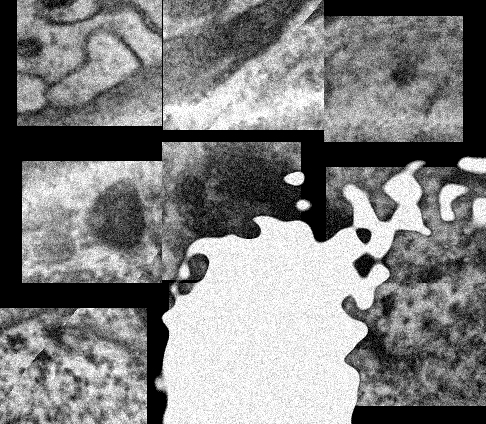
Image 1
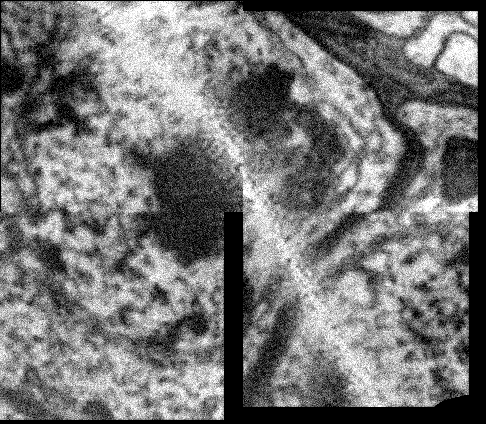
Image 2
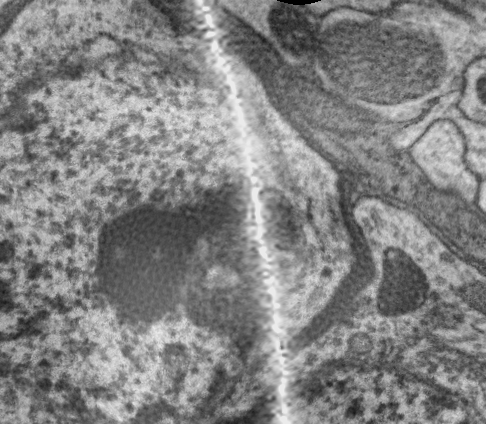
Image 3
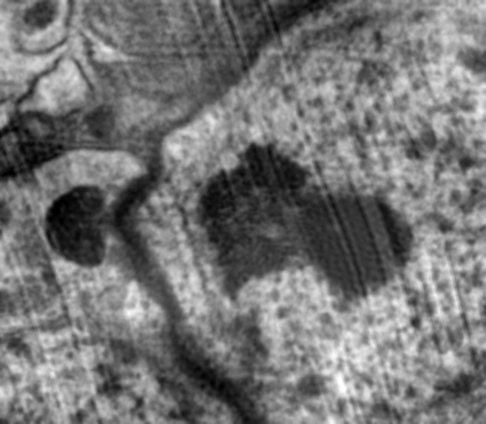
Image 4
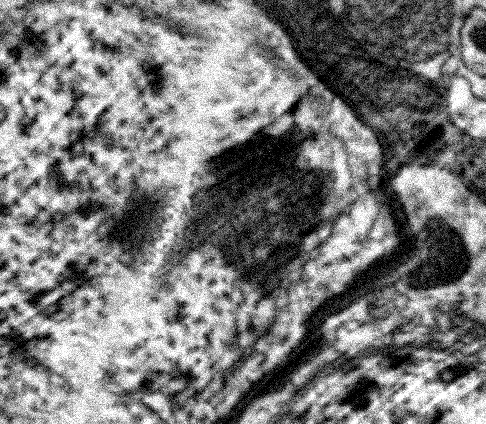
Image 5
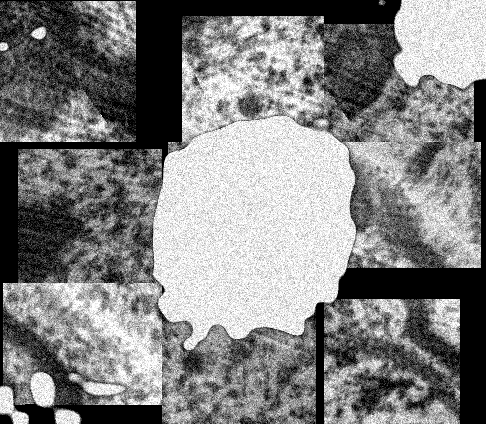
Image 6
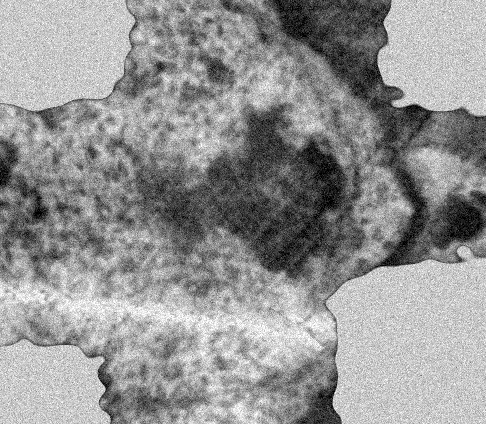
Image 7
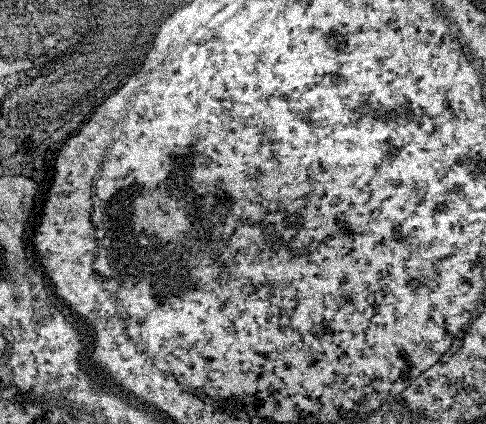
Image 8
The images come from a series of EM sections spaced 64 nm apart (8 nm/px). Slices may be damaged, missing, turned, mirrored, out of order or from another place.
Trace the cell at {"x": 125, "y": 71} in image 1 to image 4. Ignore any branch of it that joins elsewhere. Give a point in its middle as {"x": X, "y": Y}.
{"x": 56, "y": 93}

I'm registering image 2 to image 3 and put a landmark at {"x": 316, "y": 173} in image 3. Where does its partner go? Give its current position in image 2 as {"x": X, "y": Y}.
{"x": 348, "y": 82}

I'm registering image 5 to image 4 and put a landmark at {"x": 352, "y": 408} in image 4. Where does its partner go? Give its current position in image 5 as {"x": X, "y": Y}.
{"x": 136, "y": 378}

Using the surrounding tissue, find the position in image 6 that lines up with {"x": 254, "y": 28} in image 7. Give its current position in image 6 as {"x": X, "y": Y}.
{"x": 408, "y": 93}

